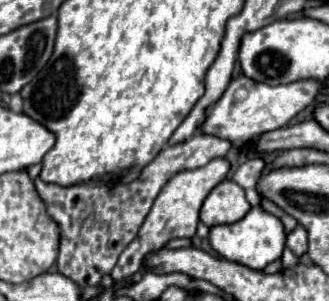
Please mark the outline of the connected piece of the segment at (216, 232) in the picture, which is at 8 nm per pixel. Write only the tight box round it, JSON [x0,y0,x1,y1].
[208,207,286,269]

